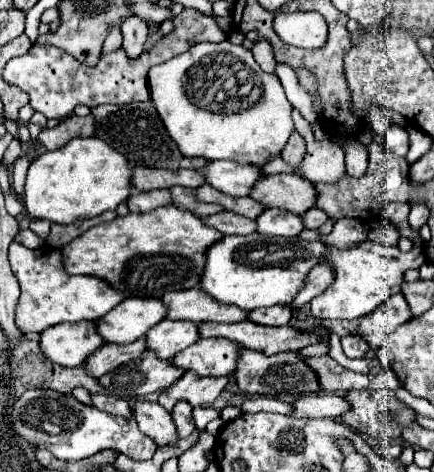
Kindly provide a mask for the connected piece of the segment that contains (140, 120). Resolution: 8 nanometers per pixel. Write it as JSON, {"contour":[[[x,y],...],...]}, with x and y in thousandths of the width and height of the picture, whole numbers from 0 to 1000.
{"contour":[[[353,214],[339,218],[297,218],[297,222],[228,222],[210,235],[224,252],[219,290],[233,290],[256,311],[293,333],[302,354],[371,354],[371,358],[468,358],[482,341],[468,333],[426,333],[403,299],[394,299],[389,282],[380,278]]]}

